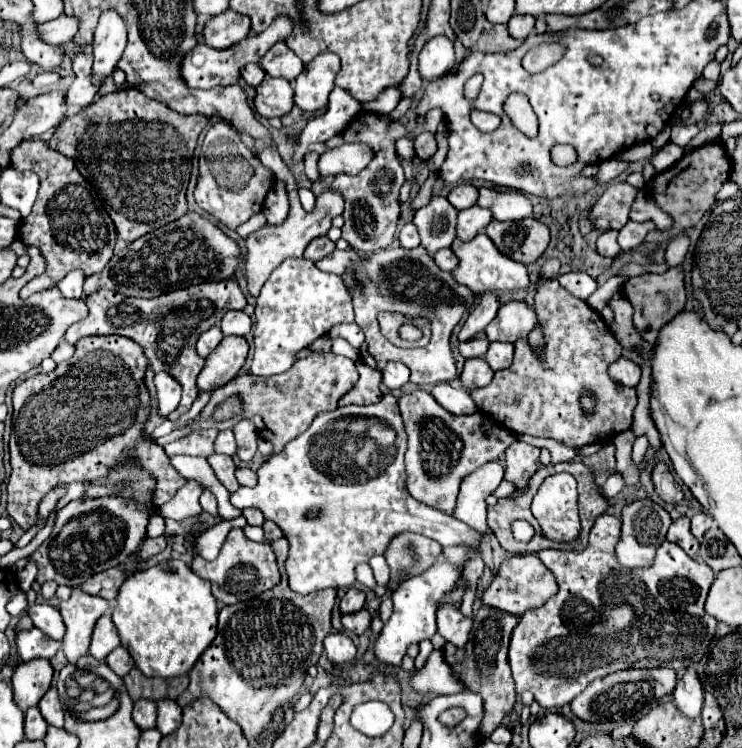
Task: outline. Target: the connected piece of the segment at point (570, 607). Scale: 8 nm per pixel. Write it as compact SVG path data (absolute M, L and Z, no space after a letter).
M600 515L590 529L590 543L582 551L540 551L540 561L554 573L558 581L558 595L540 609L532 609L520 617L518 625L510 637L508 663L512 667L512 677L516 693L530 691L542 709L562 707L570 703L578 693L582 693L594 679L604 677L622 669L620 661L600 661L596 657L640 657L638 667L670 667L682 671L700 661L706 653L714 631L716 619L704 613L704 601L716 573L706 565L698 563L686 555L676 543L664 541L656 553L656 561L648 569L626 569L616 561L614 547L620 537L620 519L614 515Z

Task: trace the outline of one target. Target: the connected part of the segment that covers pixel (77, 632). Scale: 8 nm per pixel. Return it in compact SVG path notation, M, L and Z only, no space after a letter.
M72 589L72 597L60 603L60 613L66 625L66 635L62 639L62 651L68 661L78 661L88 653L92 629L108 611L108 601L102 597L94 597L84 593L82 589Z

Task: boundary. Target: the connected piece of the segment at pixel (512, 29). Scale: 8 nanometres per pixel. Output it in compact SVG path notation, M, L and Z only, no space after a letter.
M514 15L510 21L508 21L508 33L514 37L514 39L526 39L532 29L534 29L534 17L528 17L528 15Z

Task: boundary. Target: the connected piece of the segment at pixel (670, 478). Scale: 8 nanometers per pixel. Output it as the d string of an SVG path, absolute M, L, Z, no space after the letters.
M658 461L652 469L652 483L654 483L654 491L660 495L660 499L664 503L680 503L684 493L680 483L676 481L676 477L670 473L668 465L664 461Z

